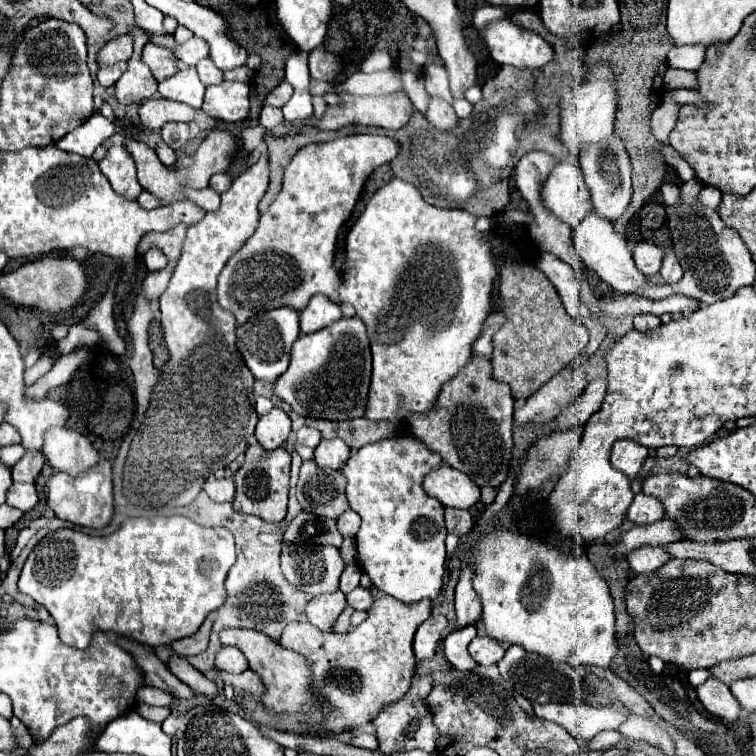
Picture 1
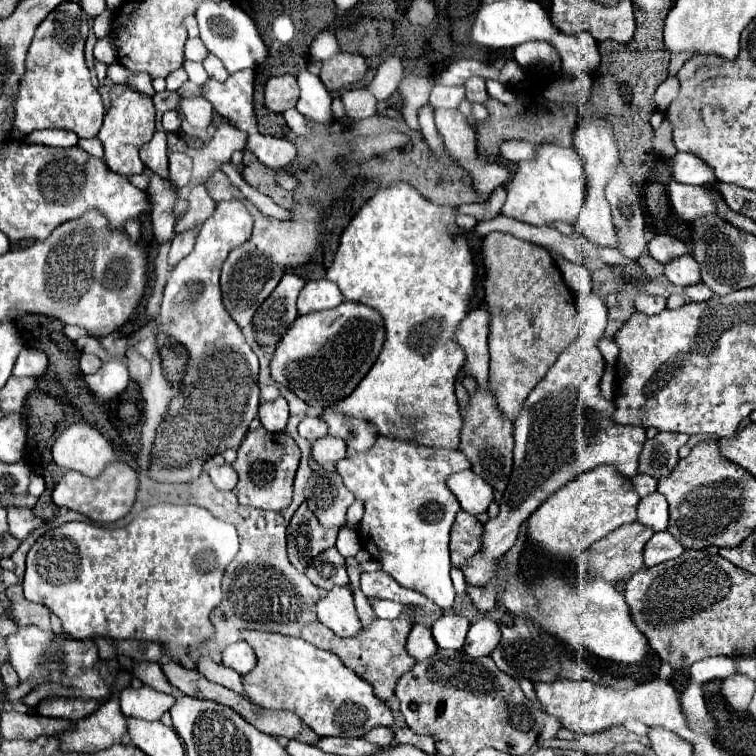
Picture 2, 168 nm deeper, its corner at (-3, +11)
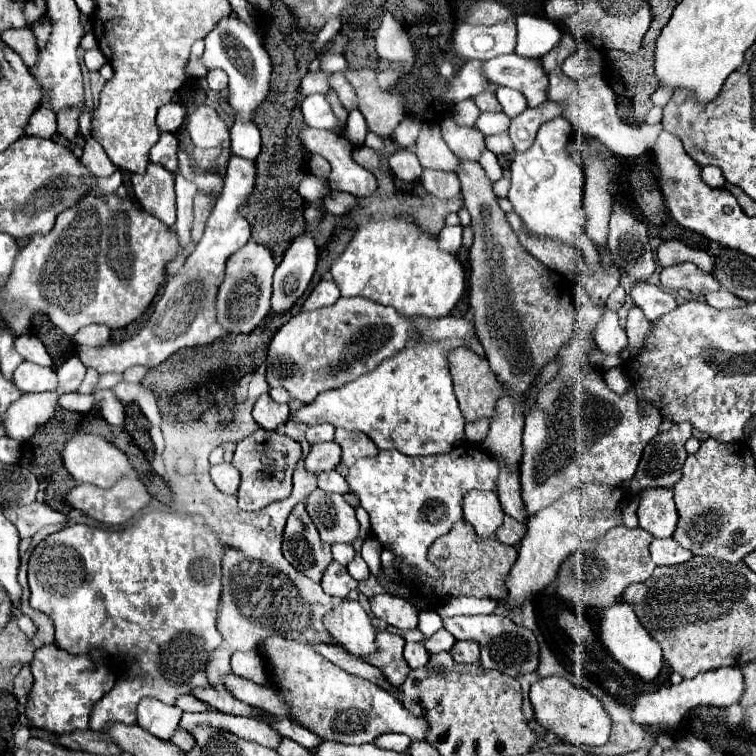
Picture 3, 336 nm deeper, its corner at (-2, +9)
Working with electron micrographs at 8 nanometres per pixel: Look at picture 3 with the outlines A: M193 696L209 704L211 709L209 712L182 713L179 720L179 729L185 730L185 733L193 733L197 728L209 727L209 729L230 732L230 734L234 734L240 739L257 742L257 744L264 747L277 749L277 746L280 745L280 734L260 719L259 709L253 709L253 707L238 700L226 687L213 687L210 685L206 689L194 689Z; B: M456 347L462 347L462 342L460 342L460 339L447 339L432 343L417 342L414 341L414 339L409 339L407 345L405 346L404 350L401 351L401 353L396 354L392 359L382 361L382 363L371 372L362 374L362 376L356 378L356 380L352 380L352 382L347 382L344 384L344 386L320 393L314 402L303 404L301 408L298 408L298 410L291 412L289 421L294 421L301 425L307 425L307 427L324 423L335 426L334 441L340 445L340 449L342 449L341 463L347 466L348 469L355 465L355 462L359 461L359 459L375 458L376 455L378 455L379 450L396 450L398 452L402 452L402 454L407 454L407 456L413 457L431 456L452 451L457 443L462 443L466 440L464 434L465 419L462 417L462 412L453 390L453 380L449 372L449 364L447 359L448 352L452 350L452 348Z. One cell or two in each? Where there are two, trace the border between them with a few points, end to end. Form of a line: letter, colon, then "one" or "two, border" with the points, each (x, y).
A: two, border (211, 709), (215, 708), (227, 714), (259, 719)
B: two, border (335, 427), (363, 431), (379, 449)

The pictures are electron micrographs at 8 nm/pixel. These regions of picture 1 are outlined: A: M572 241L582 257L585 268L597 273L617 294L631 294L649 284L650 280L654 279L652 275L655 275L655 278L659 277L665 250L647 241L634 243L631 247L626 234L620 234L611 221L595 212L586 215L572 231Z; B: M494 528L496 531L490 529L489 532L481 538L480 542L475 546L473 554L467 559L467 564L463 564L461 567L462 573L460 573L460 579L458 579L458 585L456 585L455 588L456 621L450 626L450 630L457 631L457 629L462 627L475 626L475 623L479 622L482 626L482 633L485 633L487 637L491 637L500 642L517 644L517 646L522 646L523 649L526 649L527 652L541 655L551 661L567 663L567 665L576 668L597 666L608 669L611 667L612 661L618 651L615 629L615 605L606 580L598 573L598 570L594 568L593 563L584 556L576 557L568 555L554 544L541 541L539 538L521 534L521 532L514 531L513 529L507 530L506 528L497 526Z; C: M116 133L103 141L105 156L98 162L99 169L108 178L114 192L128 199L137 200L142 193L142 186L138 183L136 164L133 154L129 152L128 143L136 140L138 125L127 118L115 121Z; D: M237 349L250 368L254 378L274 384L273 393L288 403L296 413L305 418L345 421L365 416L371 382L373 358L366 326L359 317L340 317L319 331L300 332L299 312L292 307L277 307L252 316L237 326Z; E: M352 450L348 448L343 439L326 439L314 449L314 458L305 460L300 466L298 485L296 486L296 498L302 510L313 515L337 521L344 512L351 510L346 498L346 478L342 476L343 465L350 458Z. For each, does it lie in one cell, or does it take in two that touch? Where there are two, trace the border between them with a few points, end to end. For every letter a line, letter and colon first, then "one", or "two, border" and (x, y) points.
A: two, border (631, 247), (631, 257), (635, 266), (651, 279)
B: two, border (467, 564), (473, 568), (472, 588), (478, 596), (482, 607), (479, 621)
C: one
D: two, border (300, 333), (291, 345), (287, 367), (273, 383)
E: two, border (313, 459), (313, 462), (321, 468), (340, 470)

